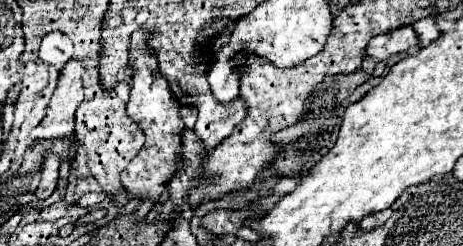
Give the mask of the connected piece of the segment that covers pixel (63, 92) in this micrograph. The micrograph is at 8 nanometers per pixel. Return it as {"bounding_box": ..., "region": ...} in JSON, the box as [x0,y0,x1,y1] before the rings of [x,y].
{"bounding_box":[31,59,85,143],"region":[[[71,59],[61,69],[55,93],[47,105],[47,115],[43,121],[31,131],[33,143],[37,139],[63,139],[75,135],[75,109],[83,101],[81,77],[85,73],[83,59]]]}

